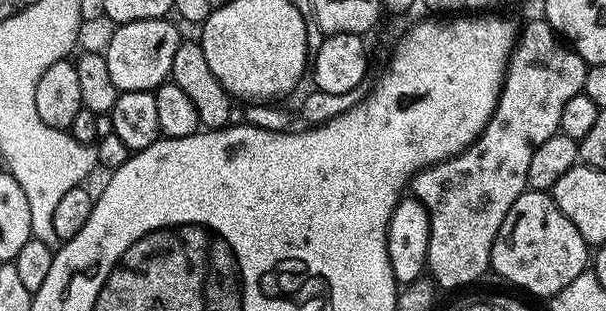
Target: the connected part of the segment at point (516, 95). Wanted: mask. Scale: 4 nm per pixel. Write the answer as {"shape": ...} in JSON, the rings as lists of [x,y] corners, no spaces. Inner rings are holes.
{"shape":[[[539,20],[528,23],[509,51],[497,102],[477,137],[465,150],[419,169],[413,175],[413,193],[426,209],[430,222],[426,270],[435,287],[454,290],[457,286],[476,281],[485,270],[491,269],[490,253],[494,237],[498,235],[508,208],[512,208],[527,185],[526,173],[531,173],[535,149],[559,133],[564,104],[572,96],[585,91],[587,69],[588,63],[555,34],[549,22]]]}

